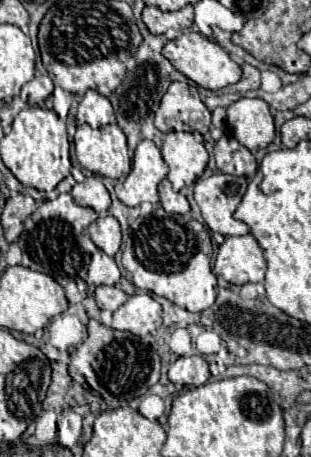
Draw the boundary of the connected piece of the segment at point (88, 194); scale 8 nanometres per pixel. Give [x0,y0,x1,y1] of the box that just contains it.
[72,176,110,214]

